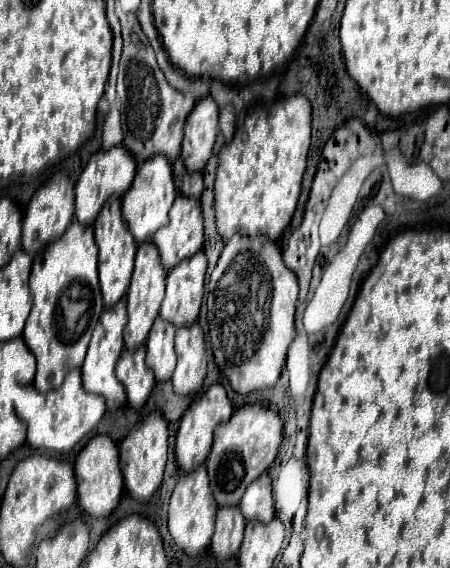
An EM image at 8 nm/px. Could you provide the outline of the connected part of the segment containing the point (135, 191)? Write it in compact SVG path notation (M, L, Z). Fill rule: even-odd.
M152 156L150 160L142 162L136 168L134 182L132 182L130 190L124 192L124 196L122 196L122 218L126 220L126 224L138 244L150 242L152 234L168 222L168 212L170 212L174 198L176 198L176 188L174 188L174 180L172 180L172 168L170 168L170 162L166 156Z

